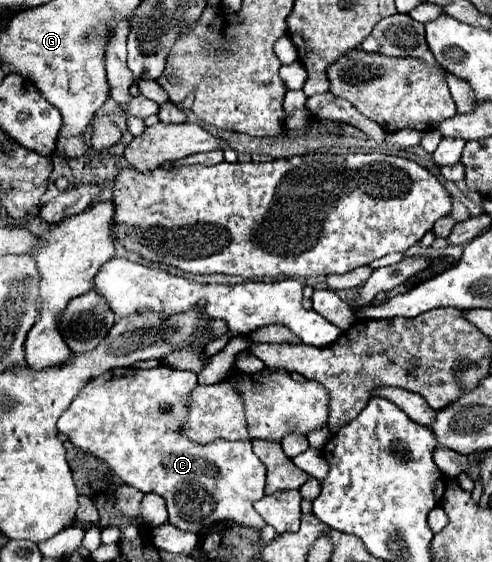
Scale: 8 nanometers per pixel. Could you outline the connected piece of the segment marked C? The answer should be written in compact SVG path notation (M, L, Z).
M174 368L122 370L122 374L108 372L82 388L82 392L68 406L68 410L58 418L58 430L66 434L76 448L82 448L84 452L90 452L96 458L104 460L124 484L130 484L142 492L154 492L162 496L170 514L168 522L178 530L200 534L202 530L208 530L214 524L222 522L262 530L266 522L254 510L254 502L264 496L266 466L252 452L252 442L216 440L212 444L200 446L176 432L180 420L184 420L186 394L196 384L196 374Z

